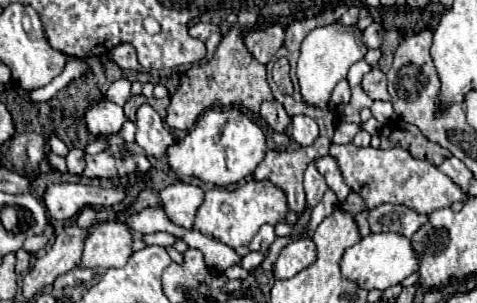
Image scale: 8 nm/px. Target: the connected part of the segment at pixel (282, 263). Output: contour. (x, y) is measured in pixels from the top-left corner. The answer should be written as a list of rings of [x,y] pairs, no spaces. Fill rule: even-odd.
[[[301,239],[283,247],[273,269],[275,279],[289,279],[297,275],[301,269],[305,269],[305,265],[313,263],[313,257],[317,257],[317,251],[311,239]]]

